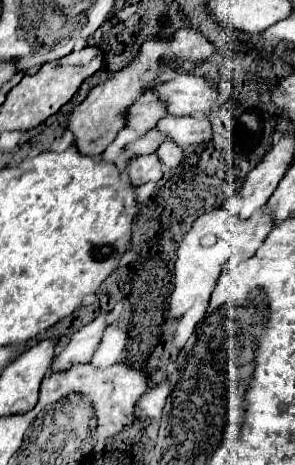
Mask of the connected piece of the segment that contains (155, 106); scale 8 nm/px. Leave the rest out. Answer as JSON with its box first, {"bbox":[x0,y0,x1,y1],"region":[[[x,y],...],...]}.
{"bbox":[127,97,167,135],"region":[[[143,97],[129,107],[127,115],[129,115],[127,125],[133,127],[139,135],[145,135],[159,123],[159,119],[163,119],[167,115],[167,105],[161,99],[155,99],[155,97],[145,99]]]}

